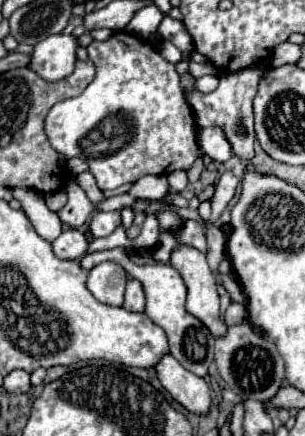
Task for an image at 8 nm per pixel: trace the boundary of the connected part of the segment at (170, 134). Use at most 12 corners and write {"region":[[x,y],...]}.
{"region":[[126,31],[50,145],[102,191],[200,157],[180,75]]}

